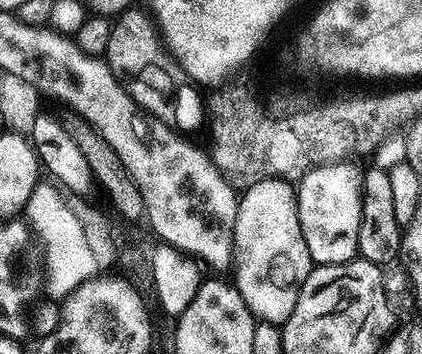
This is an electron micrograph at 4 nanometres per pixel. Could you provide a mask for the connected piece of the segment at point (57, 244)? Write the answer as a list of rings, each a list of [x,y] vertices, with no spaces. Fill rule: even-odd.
[[[46,180],[39,181],[26,204],[25,213],[30,214],[29,221],[32,223],[33,233],[37,237],[38,234],[42,237],[42,246],[46,249],[45,289],[50,289],[51,299],[65,300],[81,282],[95,277],[98,270],[88,240],[85,238],[85,229],[80,220],[66,207],[59,187]]]

